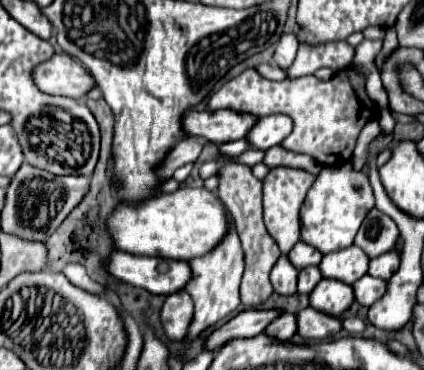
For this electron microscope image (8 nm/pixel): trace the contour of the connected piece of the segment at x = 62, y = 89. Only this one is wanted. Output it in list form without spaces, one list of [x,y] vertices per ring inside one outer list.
[[[59,52],[51,60],[39,64],[33,74],[39,90],[55,96],[69,96],[79,100],[97,86],[83,64],[65,52]]]

